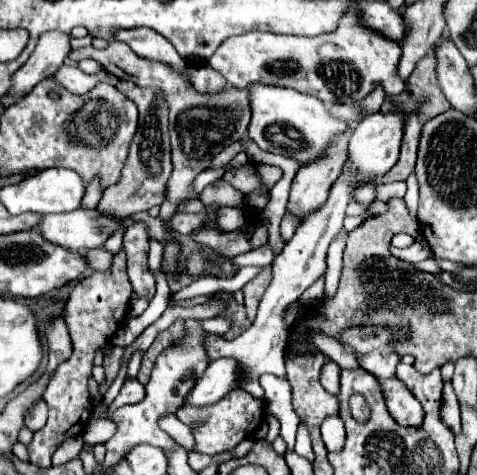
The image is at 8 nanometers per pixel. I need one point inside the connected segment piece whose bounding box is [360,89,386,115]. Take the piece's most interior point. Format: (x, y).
(371, 104)

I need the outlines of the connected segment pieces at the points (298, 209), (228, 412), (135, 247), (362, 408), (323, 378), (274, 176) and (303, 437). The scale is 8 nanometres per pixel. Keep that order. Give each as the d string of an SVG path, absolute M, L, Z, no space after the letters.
M350 121L350 131L346 131L346 137L338 137L338 141L334 141L334 145L326 149L326 161L314 161L314 165L298 169L290 189L288 213L304 221L310 213L326 203L328 191L342 171L348 141L356 125L356 121Z
M236 389L234 393L228 393L222 401L214 405L203 407L184 405L176 411L176 417L188 426L198 426L193 431L196 451L206 453L206 455L218 455L222 451L234 449L242 439L254 435L254 431L264 421L264 401L254 399L248 393L242 393L242 389Z
M132 223L128 227L124 233L124 251L134 293L150 301L156 291L156 279L148 267L148 227L144 223Z
M352 395L348 403L350 403L350 413L358 423L366 423L370 419L370 407L362 395Z
M326 361L322 365L322 371L320 371L320 383L322 387L336 395L338 393L338 387L340 387L340 367L334 363L334 361Z
M260 165L260 167L258 167L258 175L260 175L262 183L264 183L264 187L258 189L258 191L260 191L260 193L268 193L268 191L274 187L274 183L282 177L282 169L272 167L272 165Z
M300 421L298 425L298 433L296 433L296 447L294 451L306 459L310 459L310 437L308 437L308 429L306 429L306 423Z

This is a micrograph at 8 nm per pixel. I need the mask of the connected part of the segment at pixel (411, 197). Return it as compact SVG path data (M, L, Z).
M412 173L408 179L406 179L406 185L408 185L408 191L406 191L406 205L410 209L410 213L416 215L416 209L418 209L418 181L416 181L416 175Z

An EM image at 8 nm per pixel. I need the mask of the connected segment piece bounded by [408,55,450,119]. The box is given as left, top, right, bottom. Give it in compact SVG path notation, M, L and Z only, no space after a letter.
M426 55L418 61L418 67L408 77L410 95L420 103L422 119L430 119L436 113L444 113L450 109L448 99L444 97L438 77L436 77L436 55Z

